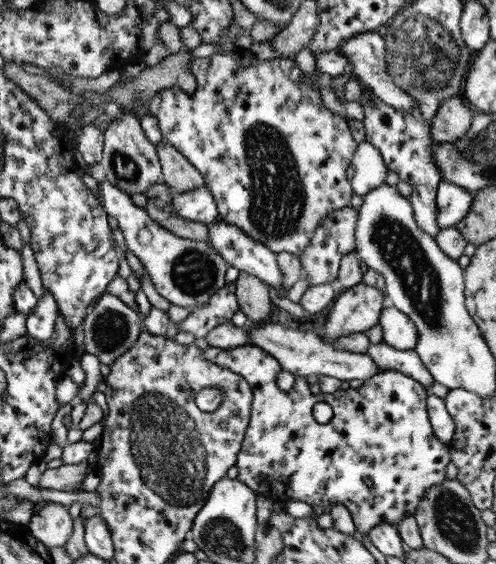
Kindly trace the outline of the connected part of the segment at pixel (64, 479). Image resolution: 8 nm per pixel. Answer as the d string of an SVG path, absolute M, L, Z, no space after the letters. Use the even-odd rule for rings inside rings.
M86 463L77 465L62 465L59 468L47 469L35 488L41 490L65 490L65 492L77 492L83 483L86 474Z

